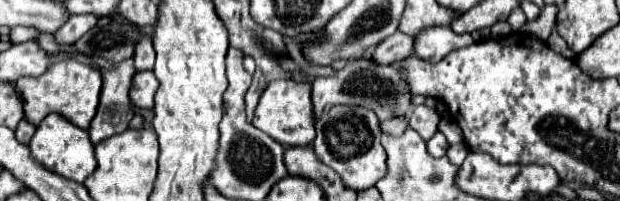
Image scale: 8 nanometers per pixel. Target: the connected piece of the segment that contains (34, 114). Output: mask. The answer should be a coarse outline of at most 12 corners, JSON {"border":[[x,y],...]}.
{"border":[[74,60],[20,78],[24,118],[56,112],[84,130],[96,114],[100,70]]}

